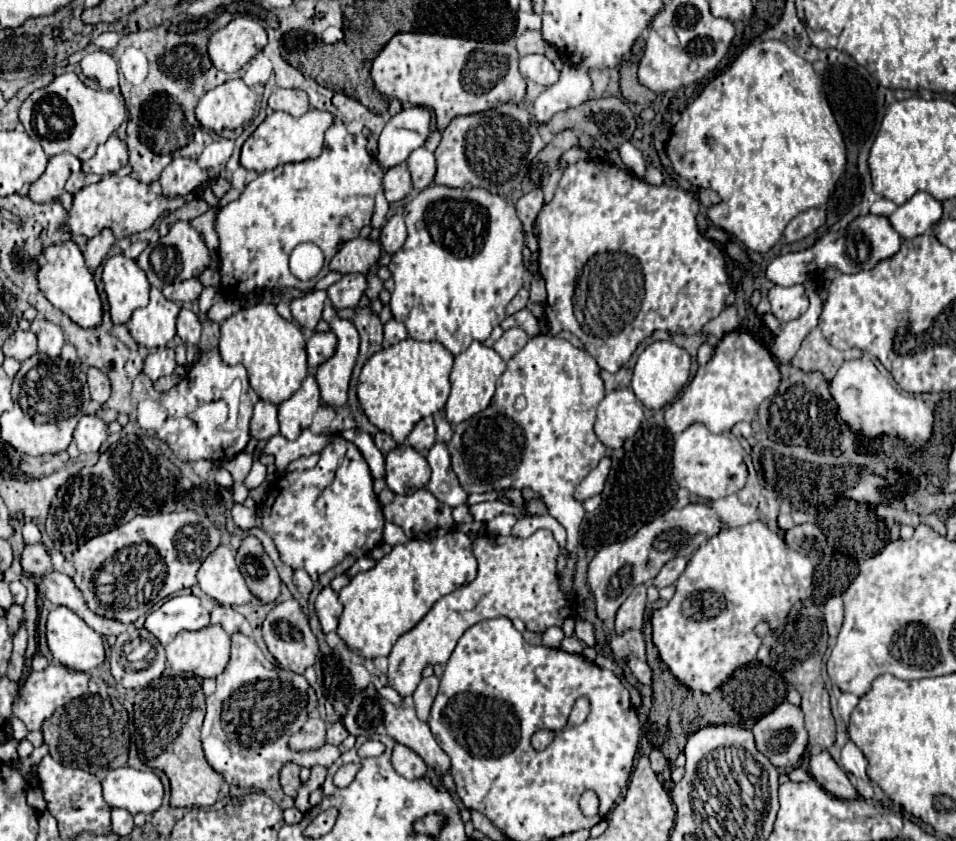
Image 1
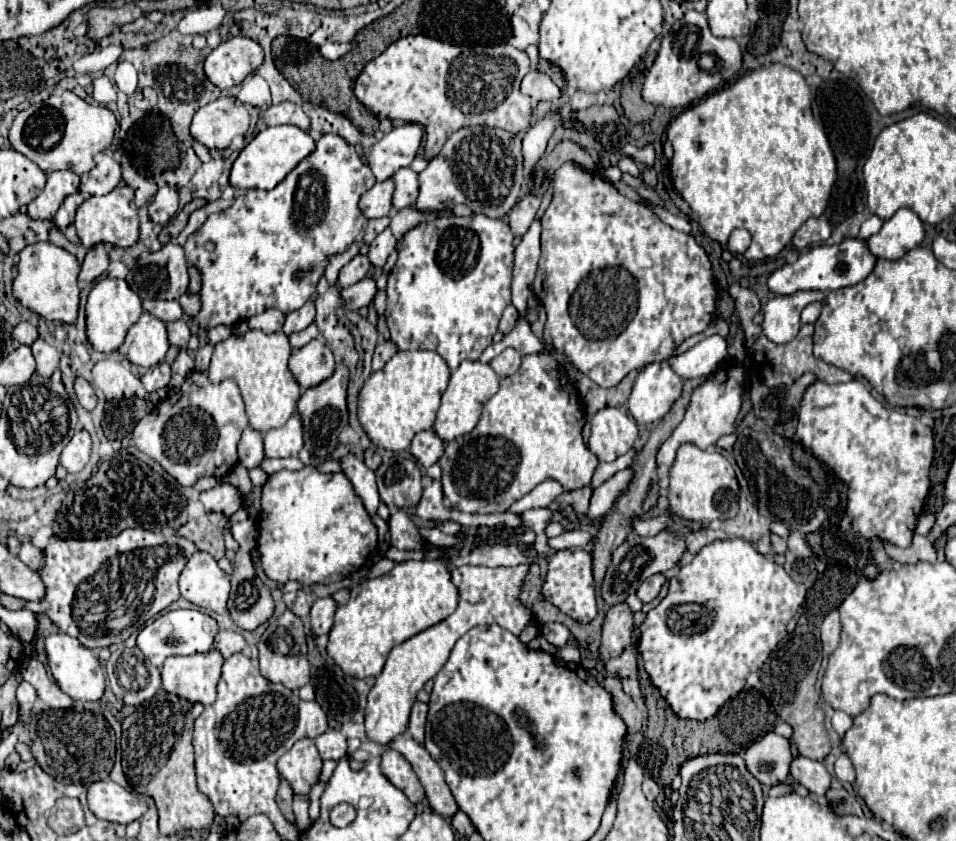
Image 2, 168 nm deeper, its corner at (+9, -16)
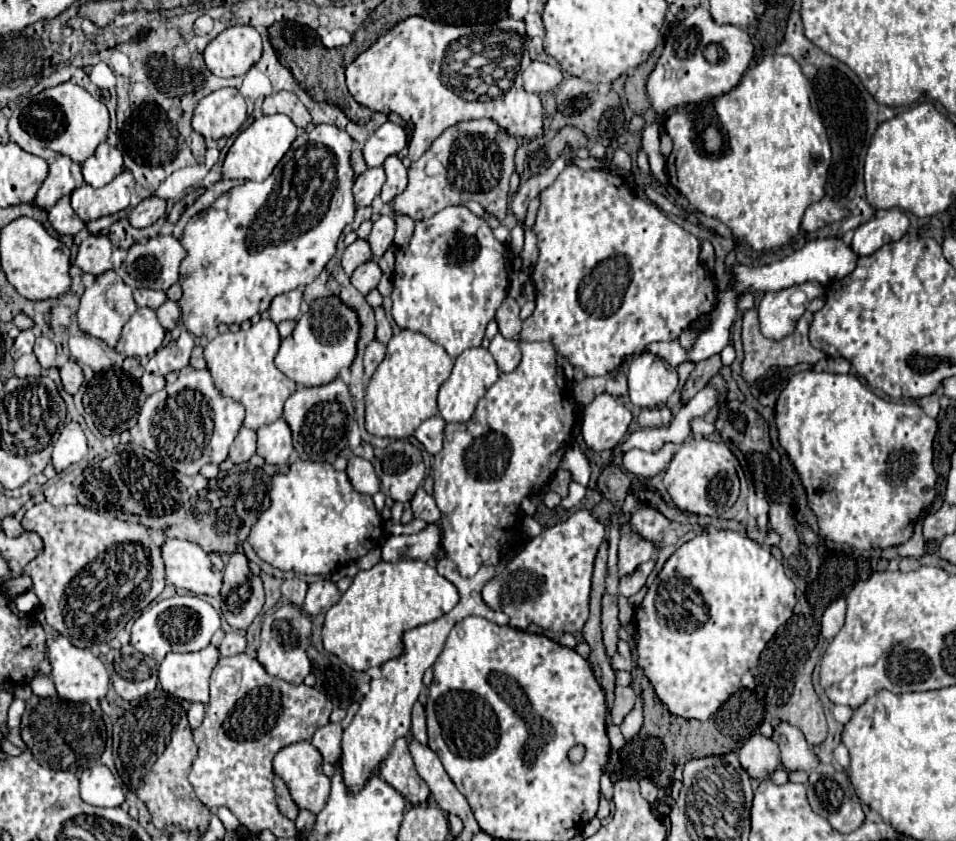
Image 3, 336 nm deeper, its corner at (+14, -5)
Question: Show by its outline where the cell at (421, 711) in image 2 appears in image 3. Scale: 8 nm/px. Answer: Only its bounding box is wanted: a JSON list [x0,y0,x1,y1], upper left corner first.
[410,701,426,745]

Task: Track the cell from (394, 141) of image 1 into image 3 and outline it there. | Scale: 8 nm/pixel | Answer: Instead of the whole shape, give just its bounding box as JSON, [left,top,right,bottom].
[364,121,408,167]

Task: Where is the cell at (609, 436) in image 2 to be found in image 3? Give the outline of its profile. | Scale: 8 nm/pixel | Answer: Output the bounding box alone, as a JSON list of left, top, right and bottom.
[582,393,632,451]

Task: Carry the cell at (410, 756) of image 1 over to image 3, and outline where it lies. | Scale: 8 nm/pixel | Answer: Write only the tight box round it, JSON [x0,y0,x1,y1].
[380,739,424,805]

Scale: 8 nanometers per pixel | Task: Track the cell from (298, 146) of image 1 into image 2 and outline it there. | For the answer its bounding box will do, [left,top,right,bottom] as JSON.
[231,126,315,190]

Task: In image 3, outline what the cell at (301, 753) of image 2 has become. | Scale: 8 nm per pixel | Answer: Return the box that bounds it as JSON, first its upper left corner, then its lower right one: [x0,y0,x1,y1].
[274,741,330,813]

